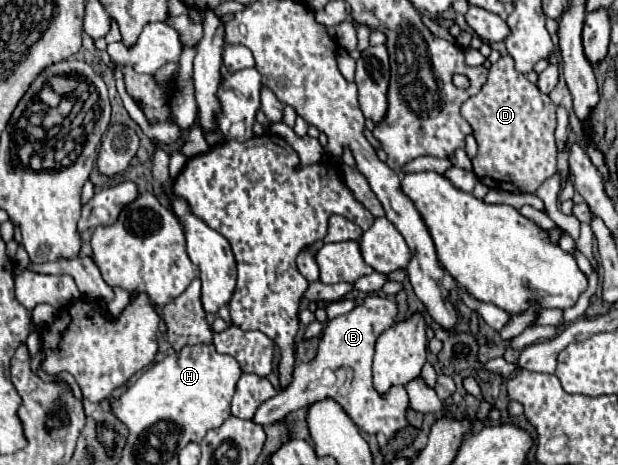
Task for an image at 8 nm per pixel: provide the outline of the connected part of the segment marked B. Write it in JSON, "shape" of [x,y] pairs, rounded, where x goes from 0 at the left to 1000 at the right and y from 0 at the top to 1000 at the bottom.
{"shape":[[[597,632],[587,641],[584,658],[574,658],[565,675],[545,680],[529,692],[513,766],[503,778],[477,787],[474,800],[474,822],[455,839],[448,852],[422,869],[422,877],[413,886],[413,908],[416,912],[442,912],[464,895],[474,882],[497,877],[506,865],[519,865],[526,856],[542,860],[552,869],[558,890],[574,908],[574,916],[594,933],[610,933],[620,929],[623,938],[639,933],[642,925],[659,916],[659,873],[662,856],[652,830],[633,834],[623,852],[617,852],[604,834],[600,817],[600,778],[607,761],[607,731],[613,727],[617,714],[623,714],[629,701],[639,697],[642,680],[642,649],[626,641],[626,637],[610,637]]]}

